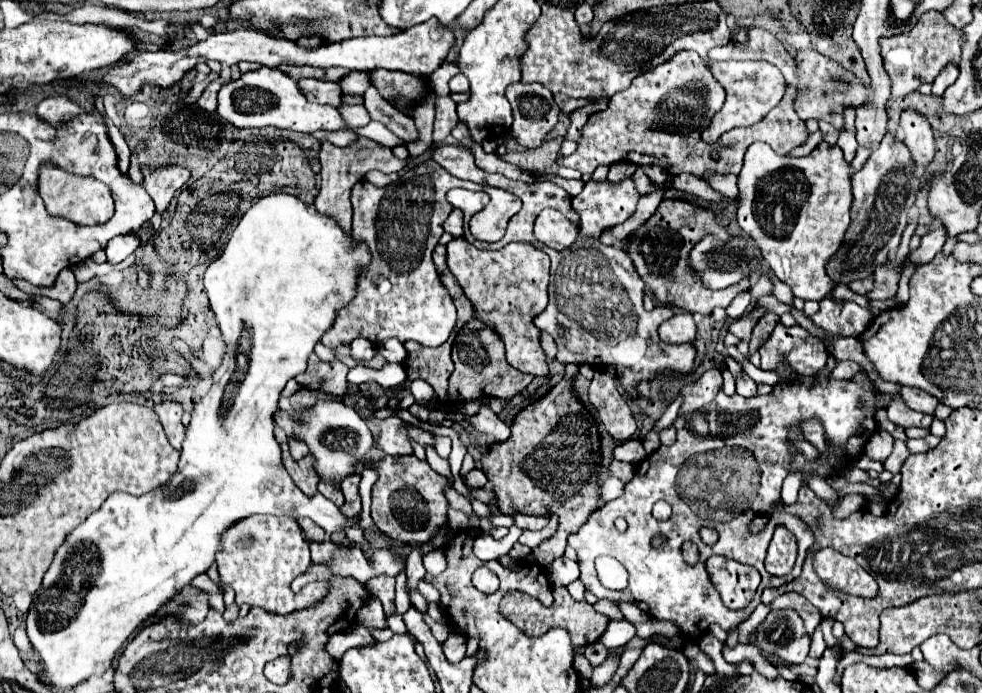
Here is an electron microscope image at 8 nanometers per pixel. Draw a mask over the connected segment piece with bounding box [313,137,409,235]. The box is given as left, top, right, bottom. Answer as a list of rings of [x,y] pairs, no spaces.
[[[359,137],[355,143],[351,143],[349,147],[343,147],[343,149],[331,145],[329,141],[323,141],[319,161],[321,161],[321,189],[319,189],[319,195],[315,197],[313,205],[317,207],[317,213],[335,219],[345,235],[351,235],[351,201],[349,201],[349,195],[351,195],[353,185],[359,179],[363,179],[363,175],[371,169],[377,169],[383,173],[393,173],[393,171],[401,171],[409,163],[409,159],[405,159],[405,161],[397,159],[389,147],[383,147],[383,145],[379,145],[371,139],[365,139],[365,137]]]

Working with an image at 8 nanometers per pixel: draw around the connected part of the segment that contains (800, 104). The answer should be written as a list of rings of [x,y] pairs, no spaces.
[[[815,49],[797,53],[795,63],[797,63],[797,97],[793,99],[793,109],[797,111],[801,121],[809,121],[809,119],[827,121],[829,125],[833,125],[837,131],[843,133],[845,131],[843,109],[847,107],[857,109],[871,101],[867,85],[857,75],[847,71],[837,61],[823,57]]]

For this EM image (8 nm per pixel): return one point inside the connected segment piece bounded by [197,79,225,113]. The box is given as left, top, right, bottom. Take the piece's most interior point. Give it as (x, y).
(208, 101)

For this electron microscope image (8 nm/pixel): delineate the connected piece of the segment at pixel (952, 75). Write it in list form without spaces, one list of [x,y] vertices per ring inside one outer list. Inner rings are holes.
[[[949,63],[949,65],[935,77],[935,81],[933,81],[933,95],[941,97],[943,91],[957,79],[957,75],[959,75],[959,67],[957,67],[955,63]]]

